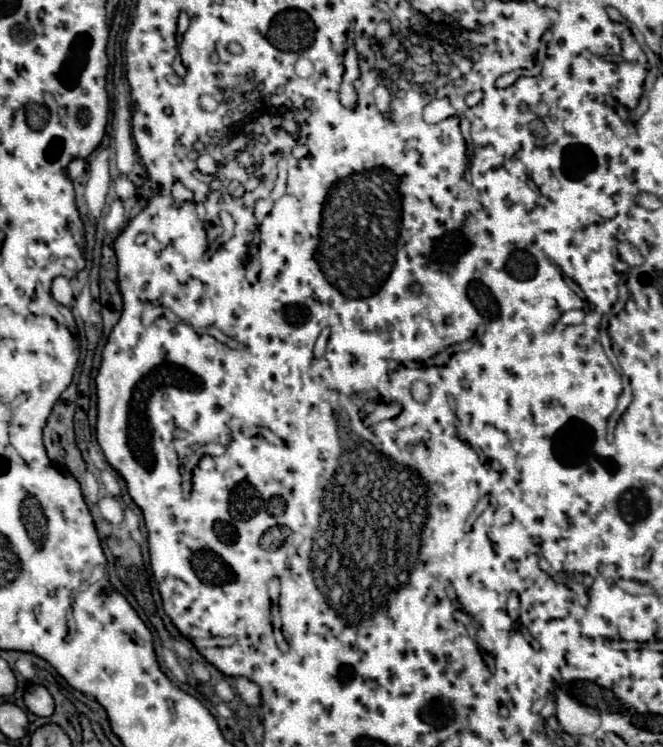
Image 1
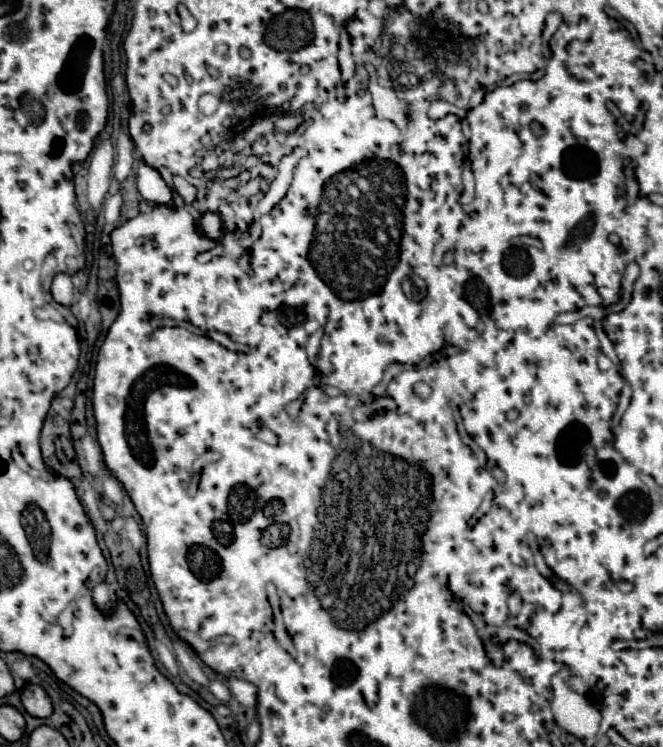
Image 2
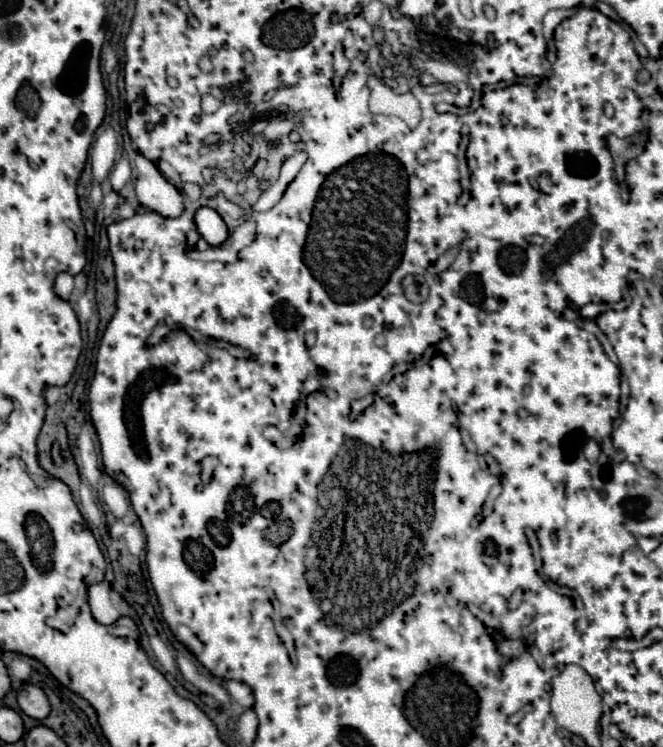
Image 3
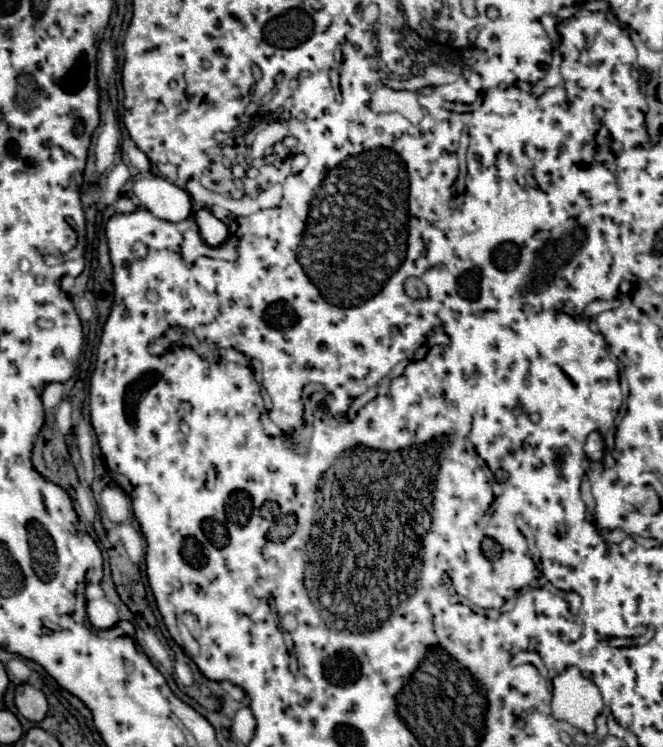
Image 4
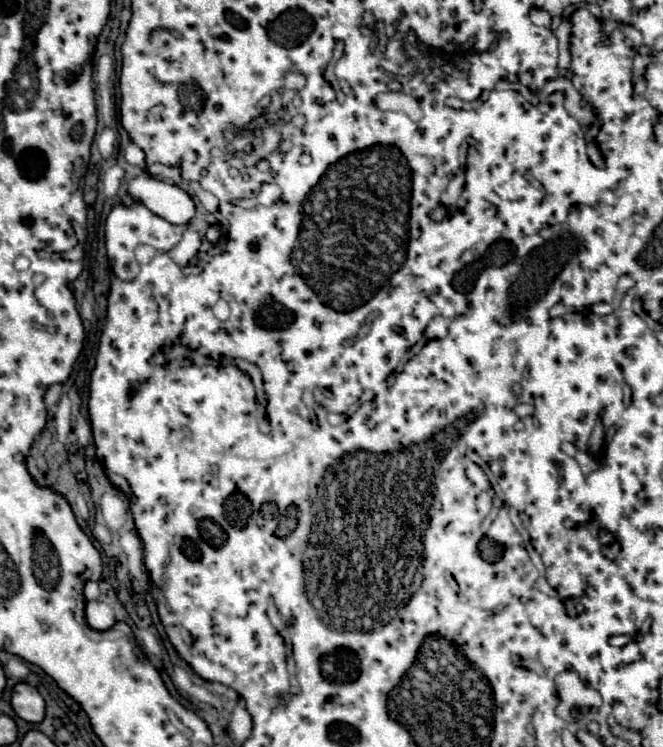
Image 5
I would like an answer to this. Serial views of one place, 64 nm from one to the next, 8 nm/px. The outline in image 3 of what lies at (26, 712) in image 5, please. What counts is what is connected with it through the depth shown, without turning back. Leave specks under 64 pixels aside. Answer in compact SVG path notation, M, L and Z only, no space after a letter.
M24 684L18 690L18 704L24 714L28 714L30 718L36 718L36 720L44 720L50 714L50 702L48 702L44 690L34 684Z

